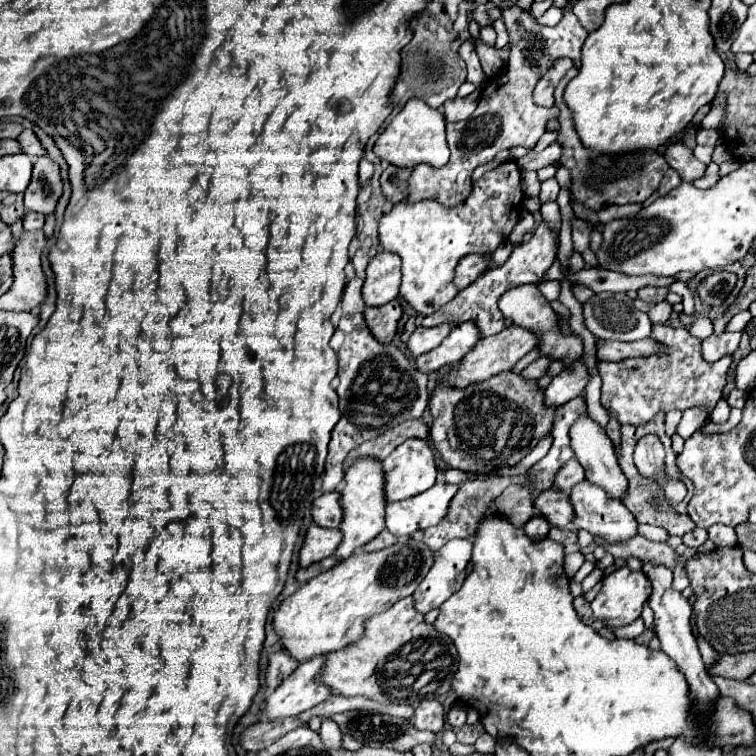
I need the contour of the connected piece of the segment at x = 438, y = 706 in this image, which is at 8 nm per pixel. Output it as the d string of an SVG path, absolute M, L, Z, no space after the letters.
M423 699L419 703L419 707L415 709L415 719L413 719L413 725L417 729L427 729L427 731L433 731L433 733L439 733L443 731L445 727L445 705L437 699Z

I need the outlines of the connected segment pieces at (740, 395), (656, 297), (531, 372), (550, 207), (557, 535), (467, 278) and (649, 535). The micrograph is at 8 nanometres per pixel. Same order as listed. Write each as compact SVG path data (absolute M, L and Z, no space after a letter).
M735 388L730 392L727 398L727 402L731 408L742 409L745 405L746 399L747 399L747 393Z
M643 287L637 291L639 299L645 303L659 303L667 295L667 287Z
M541 356L539 359L531 363L522 372L521 376L525 379L539 379L547 374L547 369L552 363L552 360L548 356Z
M553 201L553 203L543 203L541 205L541 215L545 221L551 223L551 227L557 231L561 227L561 215L559 215L559 205Z
M551 527L549 539L561 543L561 545L569 545L569 543L577 543L577 533L573 529L559 529L559 527Z
M467 255L459 261L457 269L455 269L455 287L457 289L465 289L467 285L471 285L481 273L485 273L489 267L487 257L481 255Z
M638 524L637 533L647 539L659 542L666 542L669 538L668 533L663 528L649 524Z

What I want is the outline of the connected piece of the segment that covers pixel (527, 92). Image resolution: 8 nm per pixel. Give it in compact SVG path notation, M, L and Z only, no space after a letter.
M519 5L501 9L501 15L503 23L507 25L511 47L505 71L487 81L481 93L481 101L467 121L447 123L447 143L451 149L449 163L439 169L429 167L427 175L421 175L421 165L417 165L409 179L411 193L407 201L437 199L447 207L463 203L471 193L471 173L477 165L491 161L503 149L533 149L541 135L547 131L547 123L559 117L557 105L547 109L533 101L533 89L557 59L581 59L581 47L587 31L583 31L583 25L579 25L579 19L571 11L567 11L563 21L555 27L541 25L529 11L519 9Z

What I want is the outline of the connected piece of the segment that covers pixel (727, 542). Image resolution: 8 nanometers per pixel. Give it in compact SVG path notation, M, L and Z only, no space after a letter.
M711 525L707 529L709 539L715 543L715 547L735 547L737 545L737 537L733 527L725 527L725 525Z

